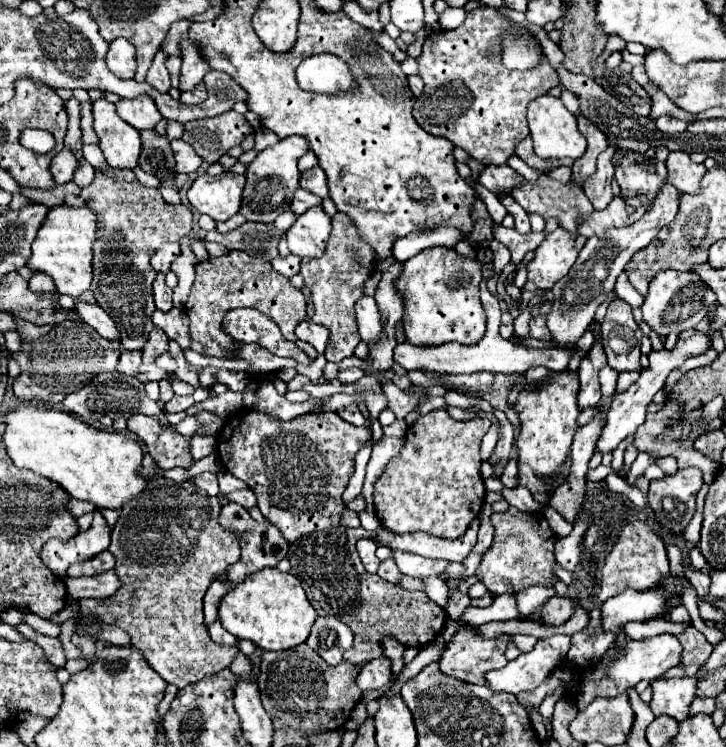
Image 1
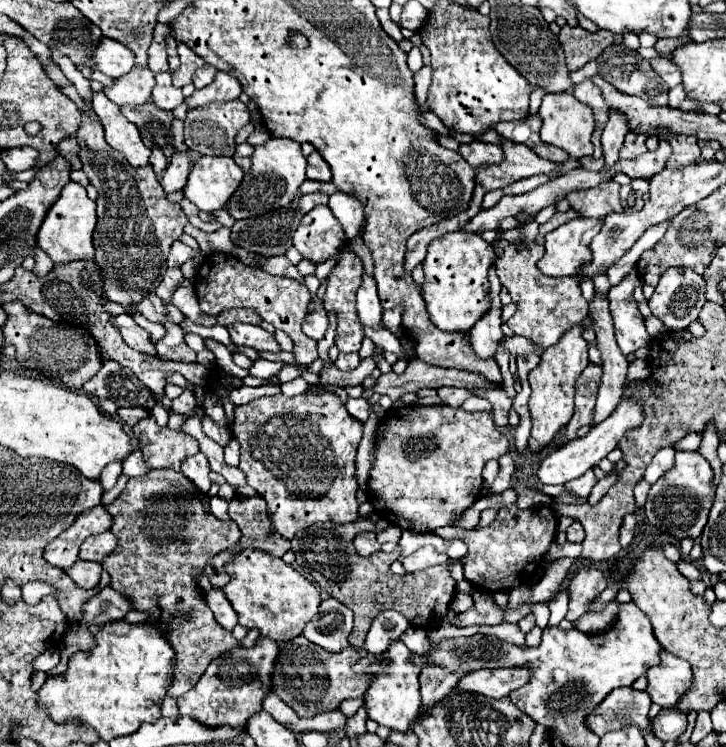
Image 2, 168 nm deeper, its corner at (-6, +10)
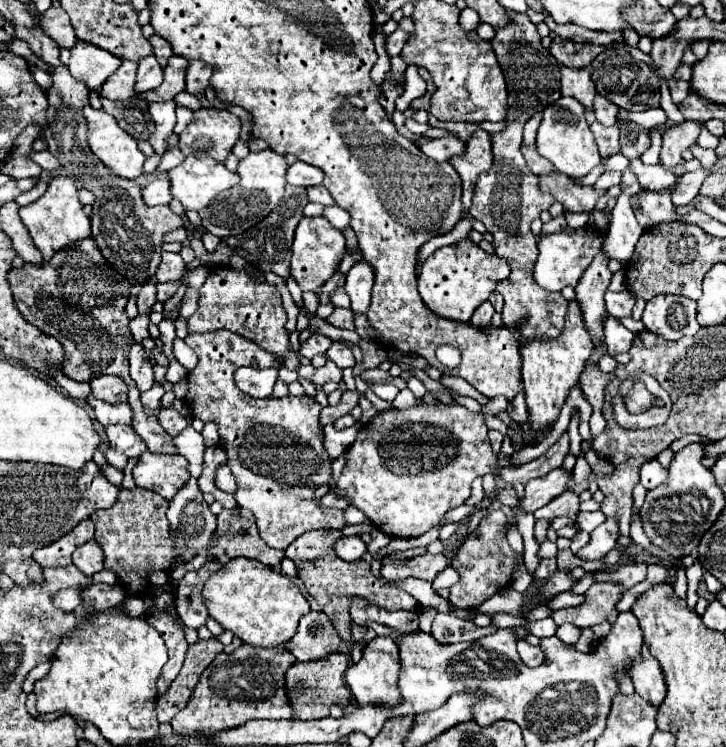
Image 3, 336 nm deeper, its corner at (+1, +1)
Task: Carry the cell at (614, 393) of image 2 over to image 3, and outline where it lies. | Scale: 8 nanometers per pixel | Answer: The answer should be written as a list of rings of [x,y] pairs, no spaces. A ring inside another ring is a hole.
[[[601,247],[599,253],[593,257],[591,265],[587,267],[587,271],[583,273],[579,285],[575,287],[577,301],[581,303],[581,309],[583,309],[583,319],[585,319],[587,331],[595,343],[599,339],[603,339],[603,325],[601,325],[601,315],[605,311],[603,295],[613,277],[607,263],[609,263],[609,257],[605,255],[605,251]]]

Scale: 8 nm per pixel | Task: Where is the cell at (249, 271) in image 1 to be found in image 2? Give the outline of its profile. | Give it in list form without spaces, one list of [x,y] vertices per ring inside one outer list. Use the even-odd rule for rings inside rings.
[[[210,254],[196,272],[194,290],[202,313],[217,317],[220,312],[232,308],[252,308],[276,329],[284,332],[288,332],[288,328],[292,330],[288,336],[295,344],[292,354],[297,364],[312,364],[318,358],[318,342],[306,338],[302,332],[302,320],[310,304],[310,292],[302,282],[286,276],[272,276],[258,268],[250,268],[230,254]]]

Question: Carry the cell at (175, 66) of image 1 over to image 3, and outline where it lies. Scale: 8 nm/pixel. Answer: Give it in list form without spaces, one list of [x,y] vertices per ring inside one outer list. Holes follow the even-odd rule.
[[[153,35],[149,41],[151,41],[153,49],[155,49],[155,57],[157,57],[157,61],[165,67],[165,65],[167,65],[167,59],[173,55],[171,45],[169,45],[167,41],[163,41],[159,35]]]

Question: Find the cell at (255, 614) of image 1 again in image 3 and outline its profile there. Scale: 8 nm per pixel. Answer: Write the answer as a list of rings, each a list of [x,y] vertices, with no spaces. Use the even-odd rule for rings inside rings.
[[[245,557],[231,559],[223,569],[213,573],[201,593],[209,617],[221,623],[223,629],[233,631],[243,643],[255,647],[277,647],[287,643],[295,635],[299,619],[311,611],[307,599],[291,579]]]

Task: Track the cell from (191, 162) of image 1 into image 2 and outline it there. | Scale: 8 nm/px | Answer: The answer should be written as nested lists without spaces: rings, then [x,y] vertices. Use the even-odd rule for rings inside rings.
[[[190,150],[186,152],[176,152],[170,160],[170,166],[164,170],[164,176],[160,180],[162,188],[166,192],[174,192],[174,190],[182,190],[186,186],[188,174],[192,168],[192,156]]]

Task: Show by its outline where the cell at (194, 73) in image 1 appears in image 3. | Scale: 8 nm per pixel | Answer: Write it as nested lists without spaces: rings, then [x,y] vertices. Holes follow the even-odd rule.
[[[173,55],[169,59],[169,65],[165,67],[165,79],[157,89],[151,89],[149,93],[141,93],[143,99],[147,101],[169,101],[175,99],[177,93],[185,91],[185,67],[187,59]]]

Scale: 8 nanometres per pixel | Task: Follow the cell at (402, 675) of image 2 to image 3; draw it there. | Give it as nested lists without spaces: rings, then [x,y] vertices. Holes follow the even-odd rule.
[[[377,635],[363,651],[363,657],[345,673],[345,681],[359,705],[397,705],[399,701],[399,647],[391,637]]]

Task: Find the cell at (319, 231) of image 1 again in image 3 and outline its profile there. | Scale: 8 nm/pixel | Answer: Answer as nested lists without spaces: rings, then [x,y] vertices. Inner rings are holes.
[[[303,217],[295,229],[295,241],[293,241],[293,259],[291,259],[291,277],[299,283],[301,291],[317,293],[325,281],[329,281],[343,255],[345,255],[345,237],[339,229],[335,229],[325,217]]]

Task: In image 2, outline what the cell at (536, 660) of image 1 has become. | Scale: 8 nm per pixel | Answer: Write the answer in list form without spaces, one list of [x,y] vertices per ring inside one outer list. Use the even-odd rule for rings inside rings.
[[[494,668],[494,670],[476,670],[466,674],[454,692],[472,692],[484,694],[488,698],[504,698],[512,690],[520,688],[530,680],[530,668]]]

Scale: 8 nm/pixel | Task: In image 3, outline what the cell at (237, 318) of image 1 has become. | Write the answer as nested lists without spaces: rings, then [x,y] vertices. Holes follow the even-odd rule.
[[[211,331],[211,333],[191,333],[185,339],[185,343],[199,357],[195,369],[189,371],[189,391],[187,391],[185,403],[193,417],[197,417],[205,423],[209,423],[209,421],[217,423],[219,435],[221,435],[221,439],[225,439],[227,465],[239,485],[235,499],[241,507],[249,509],[255,515],[257,531],[259,531],[261,539],[273,549],[287,549],[305,531],[321,529],[321,527],[341,529],[345,525],[343,511],[317,507],[317,501],[313,495],[317,487],[329,483],[329,479],[331,479],[331,459],[325,453],[323,431],[319,429],[321,405],[306,394],[301,397],[287,395],[281,399],[275,399],[275,397],[253,399],[253,397],[245,395],[235,385],[235,377],[233,377],[239,367],[261,369],[277,366],[274,361],[276,359],[271,353],[257,347],[249,339],[243,339],[231,331]]]

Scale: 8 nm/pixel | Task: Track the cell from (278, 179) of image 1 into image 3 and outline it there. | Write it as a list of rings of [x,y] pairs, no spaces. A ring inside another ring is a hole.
[[[265,149],[259,153],[249,153],[237,165],[237,175],[241,177],[241,181],[235,187],[219,193],[219,197],[215,197],[207,207],[203,207],[199,211],[203,229],[217,235],[219,239],[225,239],[225,237],[247,231],[251,225],[257,225],[263,217],[267,217],[271,213],[271,209],[283,197],[283,191],[287,185],[285,171],[287,171],[287,163],[285,163],[283,155],[279,155],[271,149]]]

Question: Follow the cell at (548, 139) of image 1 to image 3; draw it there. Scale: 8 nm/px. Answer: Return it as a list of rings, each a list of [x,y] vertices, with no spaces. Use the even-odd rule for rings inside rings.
[[[561,97],[555,101],[555,105],[549,105],[543,113],[543,121],[537,133],[537,151],[545,159],[549,159],[559,173],[565,173],[569,177],[585,177],[599,161],[599,151],[595,137],[585,121],[585,109],[579,105],[579,101],[571,97]]]

